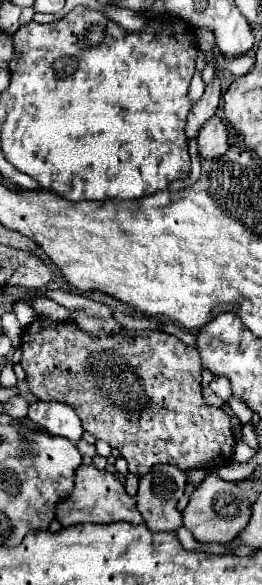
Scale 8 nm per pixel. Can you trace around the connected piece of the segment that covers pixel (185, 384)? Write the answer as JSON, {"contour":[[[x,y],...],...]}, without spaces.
{"contour":[[[35,318],[21,338],[21,366],[27,374],[29,388],[39,400],[63,402],[75,408],[85,432],[117,448],[129,464],[129,472],[143,476],[155,464],[173,464],[179,470],[201,466],[223,466],[233,454],[231,418],[221,408],[209,406],[201,394],[201,358],[195,348],[185,346],[179,338],[161,330],[137,334],[89,334],[73,320],[53,322]]]}

